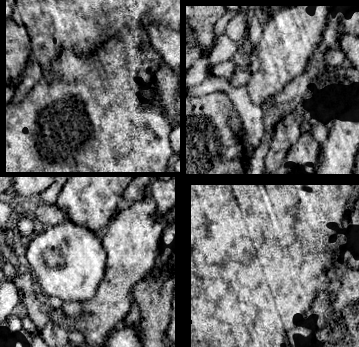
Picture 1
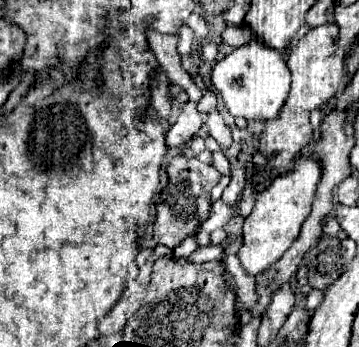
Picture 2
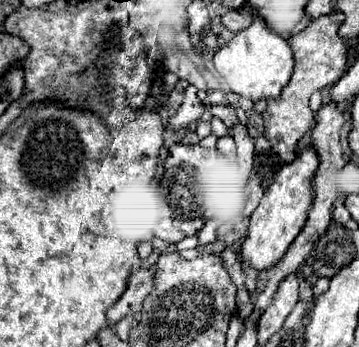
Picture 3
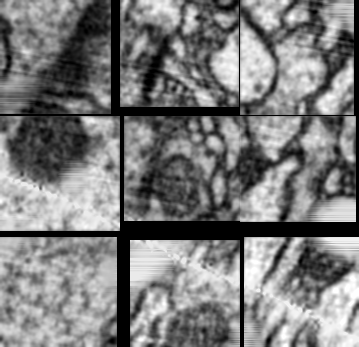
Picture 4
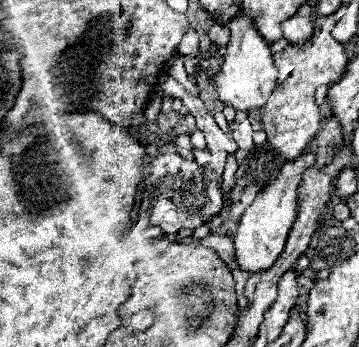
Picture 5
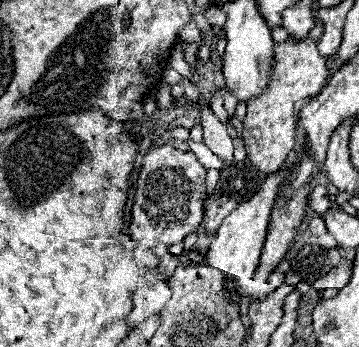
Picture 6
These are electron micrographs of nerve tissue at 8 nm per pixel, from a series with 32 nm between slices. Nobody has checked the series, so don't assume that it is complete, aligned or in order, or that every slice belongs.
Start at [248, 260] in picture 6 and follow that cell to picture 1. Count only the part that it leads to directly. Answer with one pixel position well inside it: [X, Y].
[290, 37]

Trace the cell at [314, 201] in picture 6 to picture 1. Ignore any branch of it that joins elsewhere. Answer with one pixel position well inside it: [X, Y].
[358, 22]

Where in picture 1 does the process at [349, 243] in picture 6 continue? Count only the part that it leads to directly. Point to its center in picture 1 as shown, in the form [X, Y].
[358, 50]

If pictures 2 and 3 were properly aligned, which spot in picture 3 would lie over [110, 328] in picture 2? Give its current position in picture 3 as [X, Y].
[117, 319]

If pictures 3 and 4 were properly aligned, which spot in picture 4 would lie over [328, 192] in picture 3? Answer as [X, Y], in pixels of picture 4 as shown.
[311, 191]

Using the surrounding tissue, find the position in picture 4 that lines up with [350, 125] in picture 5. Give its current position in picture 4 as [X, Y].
[333, 128]

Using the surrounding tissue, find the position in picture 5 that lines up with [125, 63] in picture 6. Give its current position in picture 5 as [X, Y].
[127, 72]

